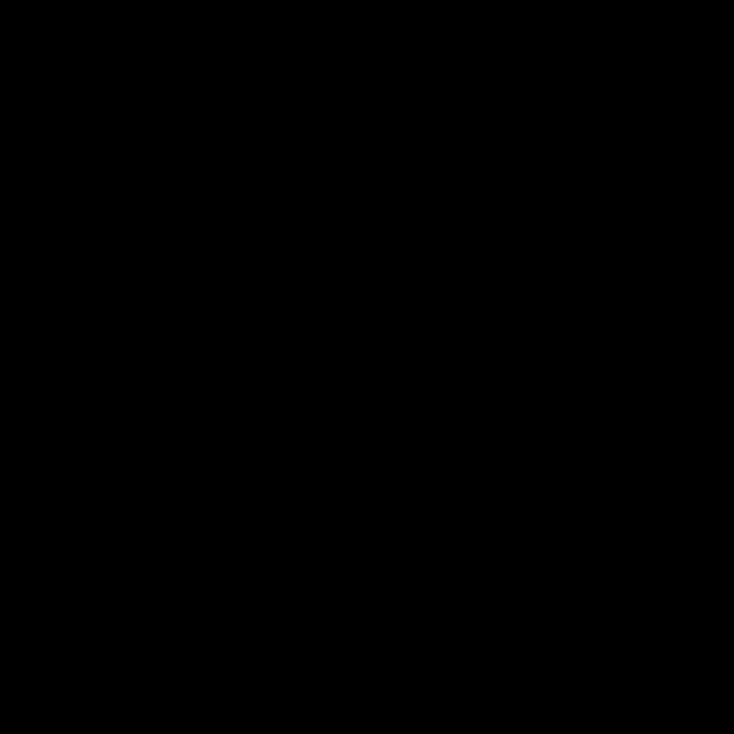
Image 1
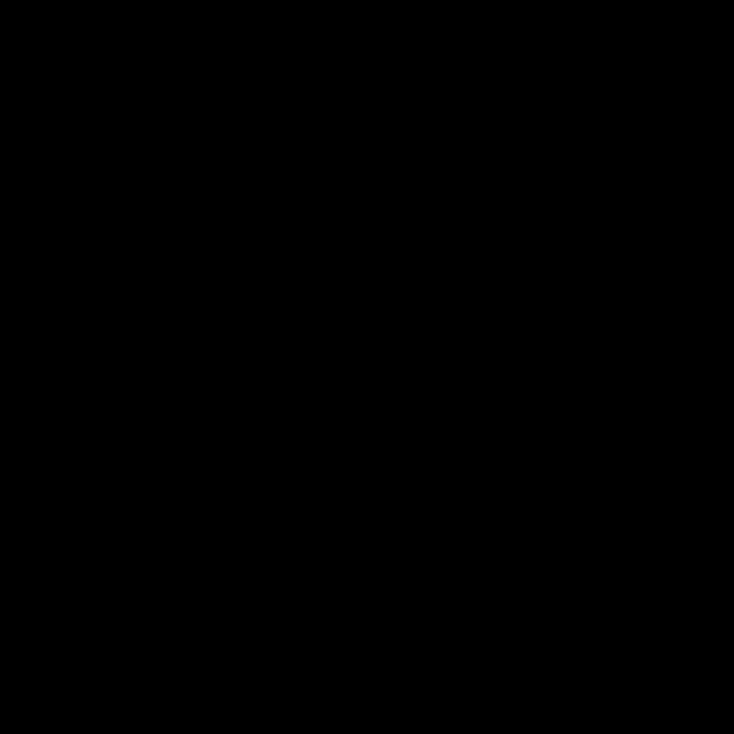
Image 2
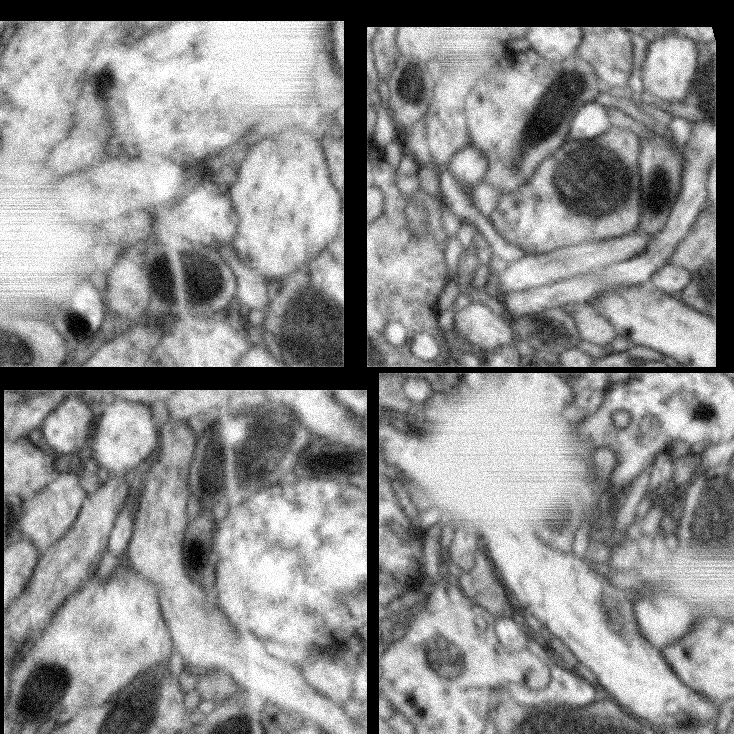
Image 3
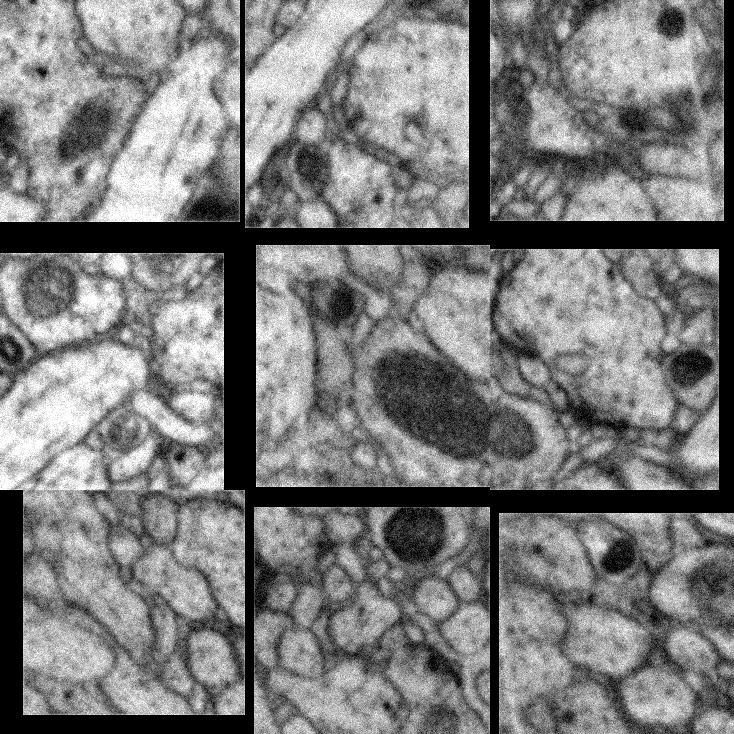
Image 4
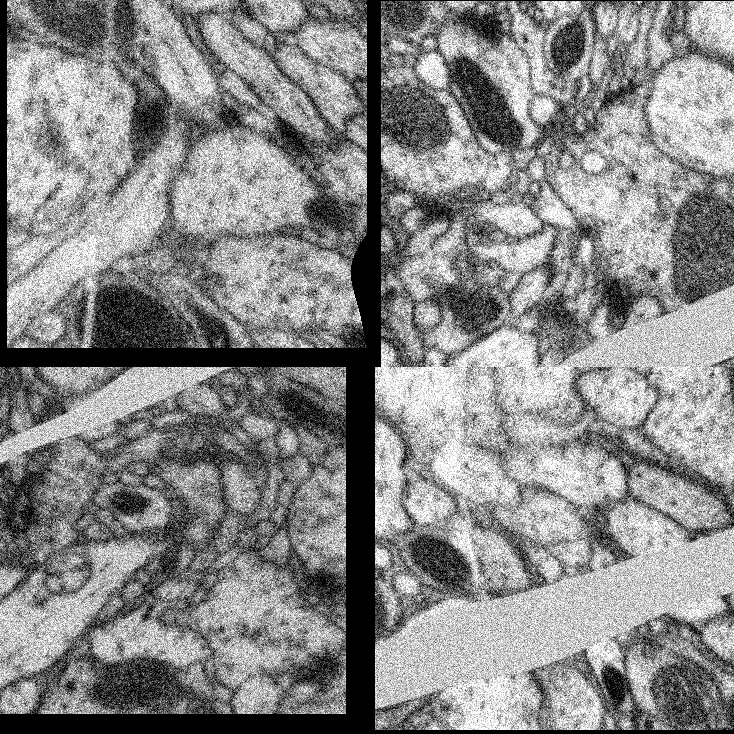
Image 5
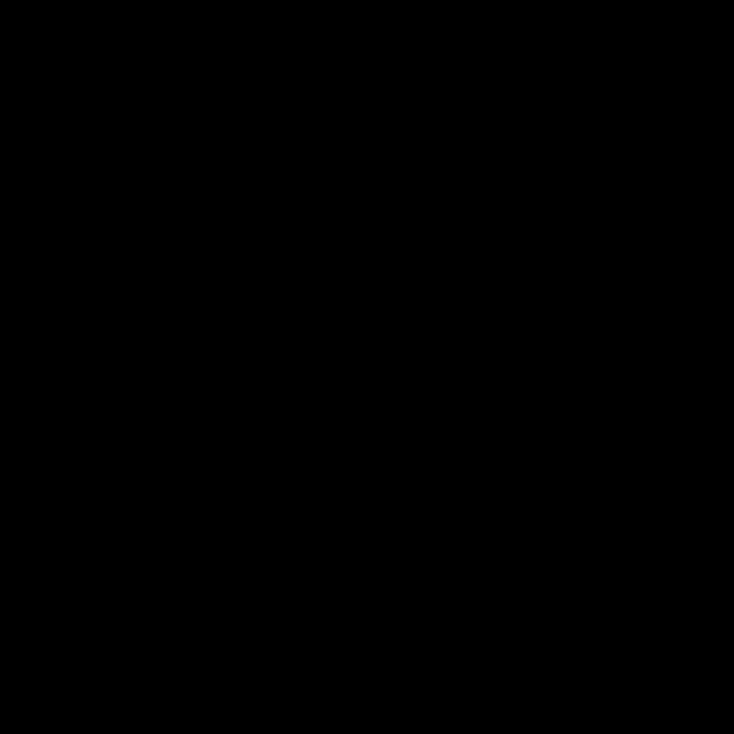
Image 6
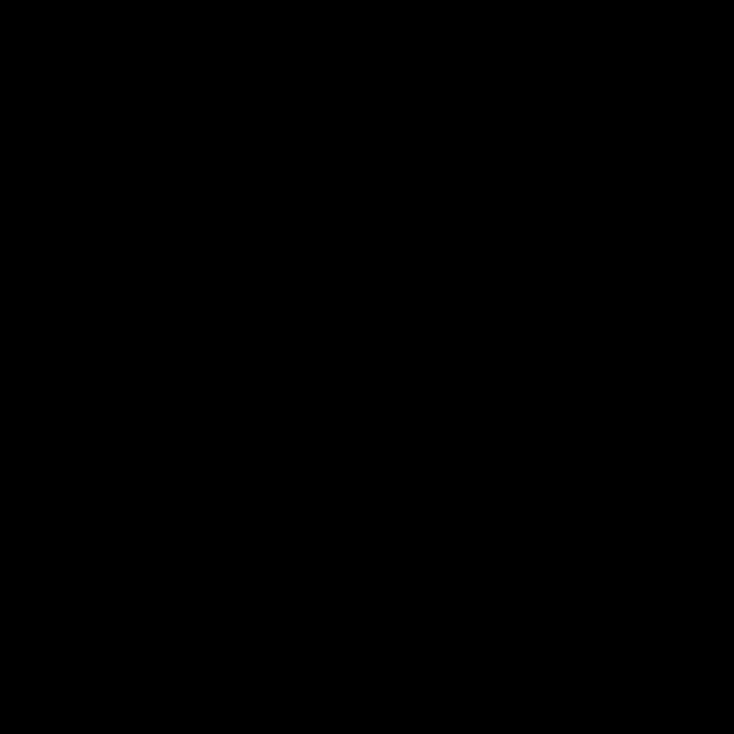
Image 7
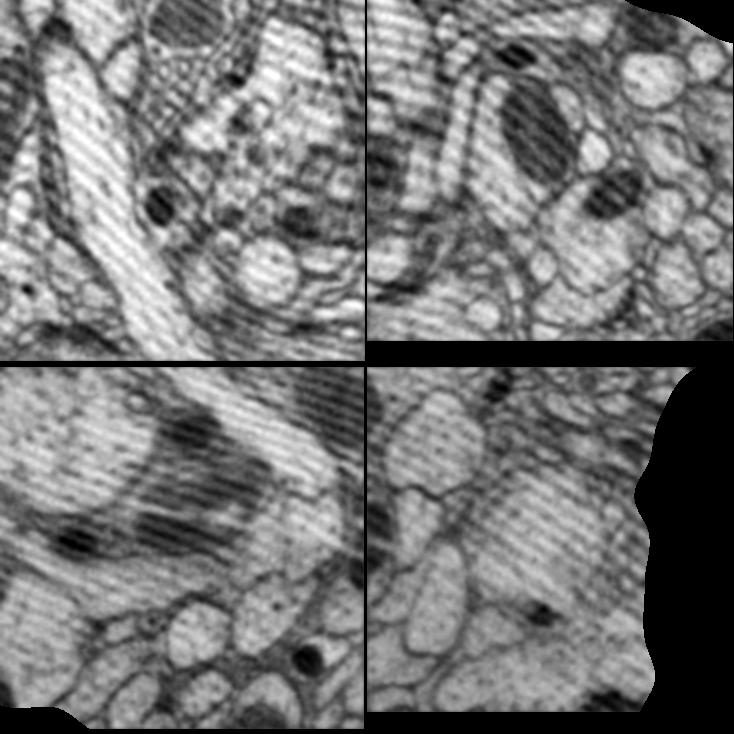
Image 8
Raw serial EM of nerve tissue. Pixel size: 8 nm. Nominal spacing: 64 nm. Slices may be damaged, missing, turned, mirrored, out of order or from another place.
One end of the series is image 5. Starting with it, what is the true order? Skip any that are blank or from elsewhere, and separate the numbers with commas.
5, 3, 8, 4

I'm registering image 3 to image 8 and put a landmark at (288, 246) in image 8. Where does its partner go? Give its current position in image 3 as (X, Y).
(552, 378)

